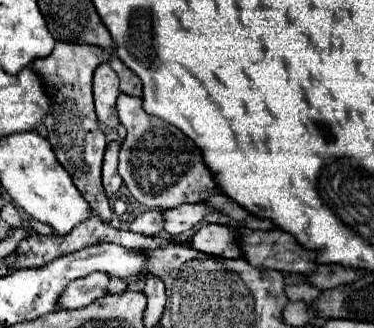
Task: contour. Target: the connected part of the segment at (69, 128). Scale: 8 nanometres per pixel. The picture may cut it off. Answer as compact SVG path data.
M56 42L52 54L46 58L36 58L32 68L42 76L48 86L54 104L50 114L46 116L46 130L52 150L56 152L58 162L68 170L76 188L88 200L94 214L110 222L112 210L110 202L102 188L102 158L106 148L106 138L98 126L98 118L92 102L92 72L98 64L110 60L110 50L102 50L100 46L74 46L70 42Z

